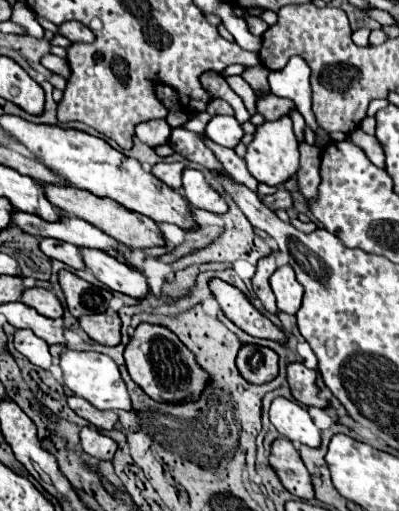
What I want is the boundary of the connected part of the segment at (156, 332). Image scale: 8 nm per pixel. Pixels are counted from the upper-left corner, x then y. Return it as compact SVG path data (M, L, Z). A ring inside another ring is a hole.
M139 324L129 346L125 348L125 362L131 380L157 402L187 402L199 400L207 386L207 374L199 368L191 350L167 328Z

